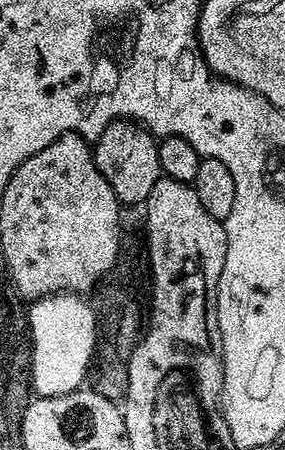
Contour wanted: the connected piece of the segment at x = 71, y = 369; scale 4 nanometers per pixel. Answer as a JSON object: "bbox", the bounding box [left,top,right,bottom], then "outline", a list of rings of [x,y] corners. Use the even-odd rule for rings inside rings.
{"bbox":[26,294,96,398],"outline":[[[77,294],[36,298],[26,311],[31,341],[30,389],[40,398],[65,396],[88,381],[96,346],[96,307]]]}

